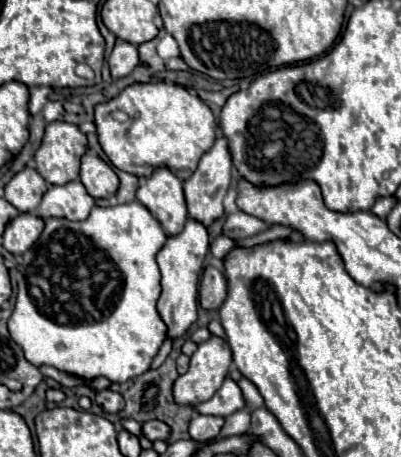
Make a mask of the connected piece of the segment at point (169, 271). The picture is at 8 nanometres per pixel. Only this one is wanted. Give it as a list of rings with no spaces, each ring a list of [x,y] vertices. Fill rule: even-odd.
[[[187,219],[183,231],[177,235],[169,235],[167,243],[157,253],[157,265],[161,269],[161,287],[163,287],[157,309],[169,329],[167,331],[169,337],[183,335],[197,319],[197,283],[207,251],[209,251],[209,235],[205,225],[197,223],[195,219]]]

